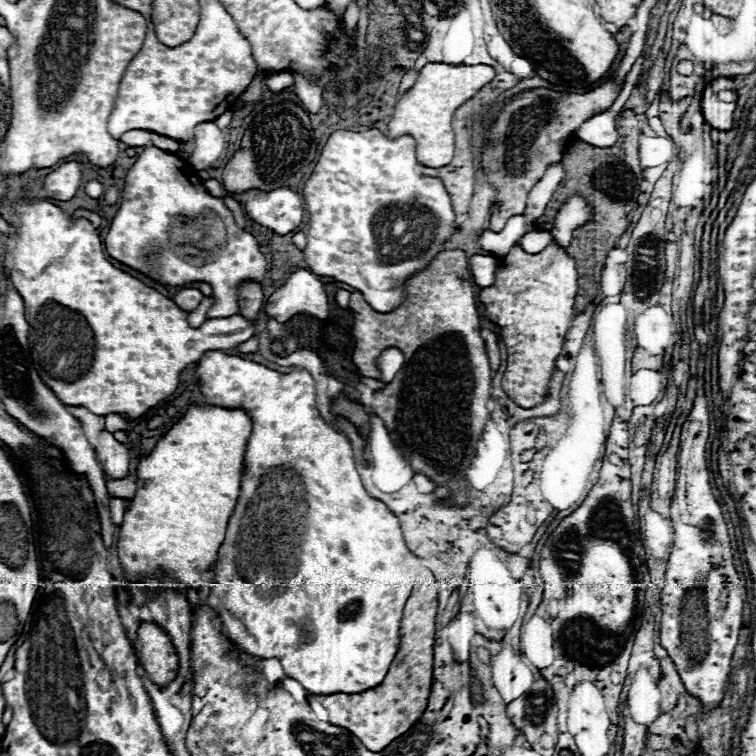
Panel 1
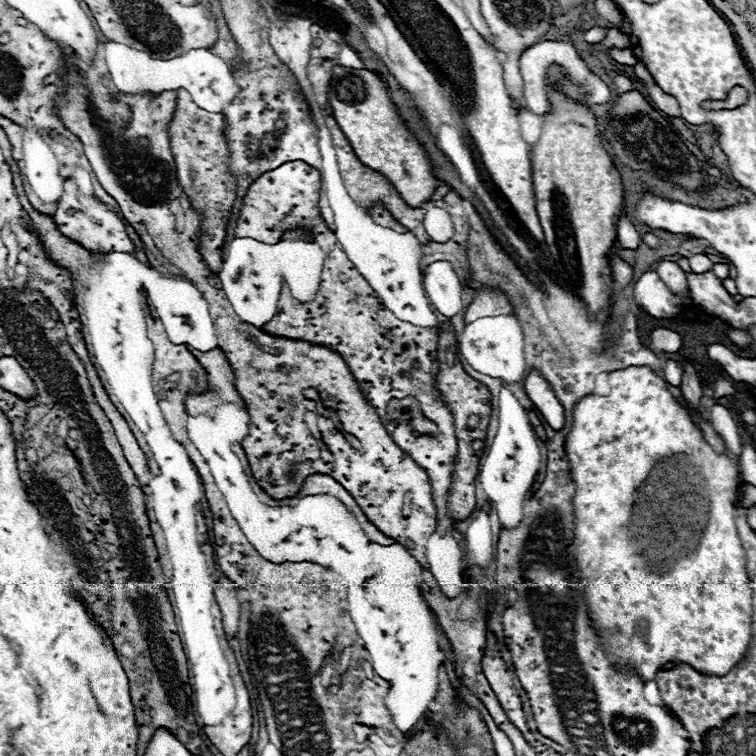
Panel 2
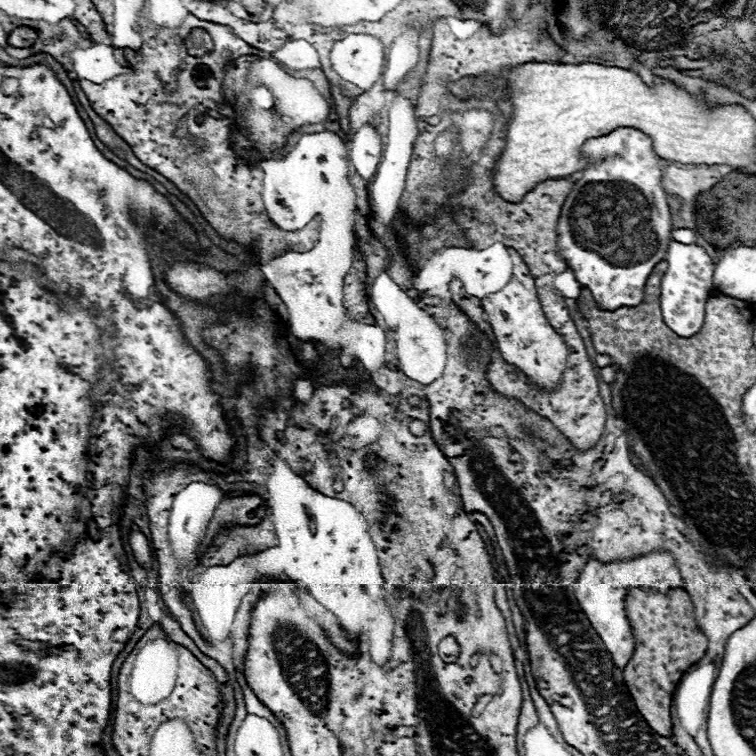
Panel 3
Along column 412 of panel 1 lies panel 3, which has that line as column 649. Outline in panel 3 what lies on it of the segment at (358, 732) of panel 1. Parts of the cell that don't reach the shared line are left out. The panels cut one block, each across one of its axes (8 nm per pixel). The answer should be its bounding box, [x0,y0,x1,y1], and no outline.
[624,586,706,736]

